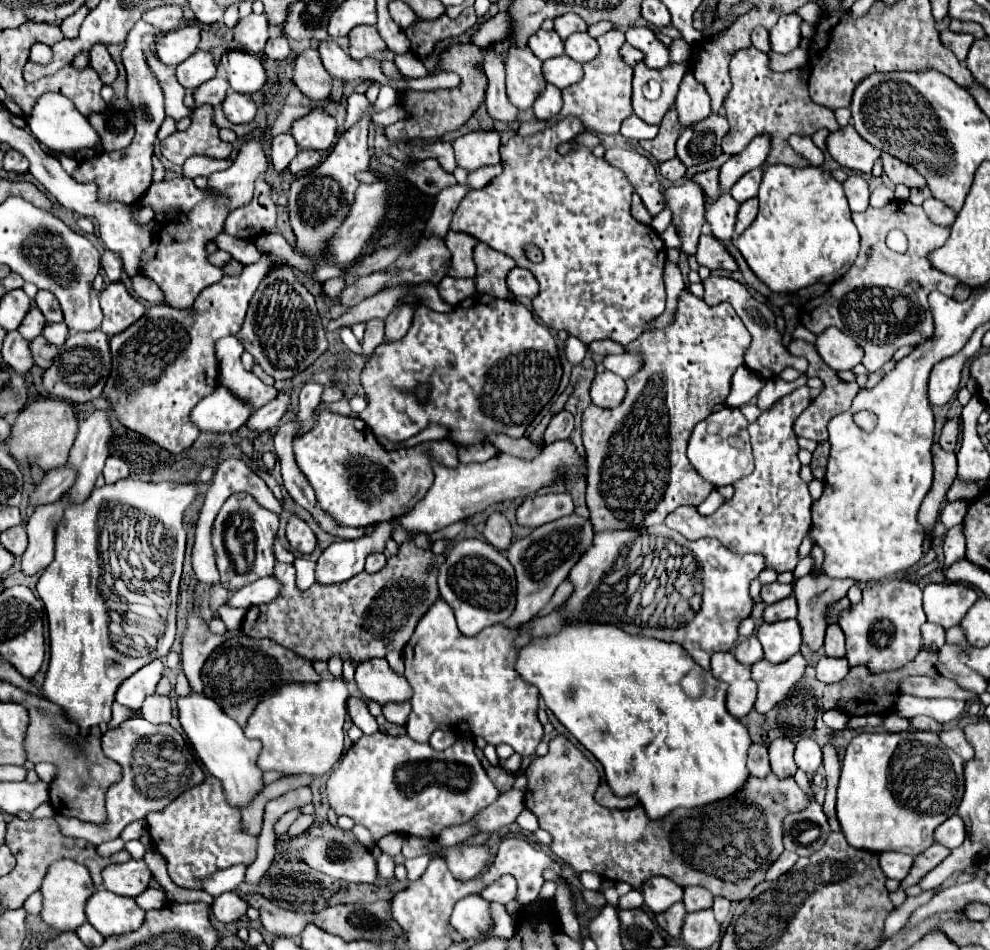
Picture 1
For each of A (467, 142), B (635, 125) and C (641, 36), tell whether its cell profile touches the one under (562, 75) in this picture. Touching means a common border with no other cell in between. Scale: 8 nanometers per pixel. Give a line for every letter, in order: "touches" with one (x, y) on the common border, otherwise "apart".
A: apart
B: apart
C: apart

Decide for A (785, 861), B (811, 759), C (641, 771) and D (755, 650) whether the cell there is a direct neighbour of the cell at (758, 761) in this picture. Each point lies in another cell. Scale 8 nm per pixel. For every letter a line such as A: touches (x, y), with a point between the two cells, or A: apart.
A: apart
B: apart
C: touches (747, 759)
D: apart

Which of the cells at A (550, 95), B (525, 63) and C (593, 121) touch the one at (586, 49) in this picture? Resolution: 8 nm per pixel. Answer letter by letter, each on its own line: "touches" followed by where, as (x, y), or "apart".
A: apart
B: apart
C: touches (596, 55)

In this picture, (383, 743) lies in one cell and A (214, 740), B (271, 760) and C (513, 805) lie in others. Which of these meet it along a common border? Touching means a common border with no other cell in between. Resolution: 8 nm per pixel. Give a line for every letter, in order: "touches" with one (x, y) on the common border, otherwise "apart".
A: apart
B: touches (335, 764)
C: touches (485, 806)

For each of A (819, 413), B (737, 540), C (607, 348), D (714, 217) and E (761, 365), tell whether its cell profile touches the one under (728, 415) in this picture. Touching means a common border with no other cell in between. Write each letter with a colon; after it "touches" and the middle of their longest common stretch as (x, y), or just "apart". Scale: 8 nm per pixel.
A: apart
B: touches (752, 455)
C: apart
D: apart
E: apart

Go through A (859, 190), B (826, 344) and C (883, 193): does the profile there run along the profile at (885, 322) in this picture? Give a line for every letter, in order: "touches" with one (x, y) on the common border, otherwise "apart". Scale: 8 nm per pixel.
A: touches (860, 211)
B: touches (847, 335)
C: touches (883, 206)

